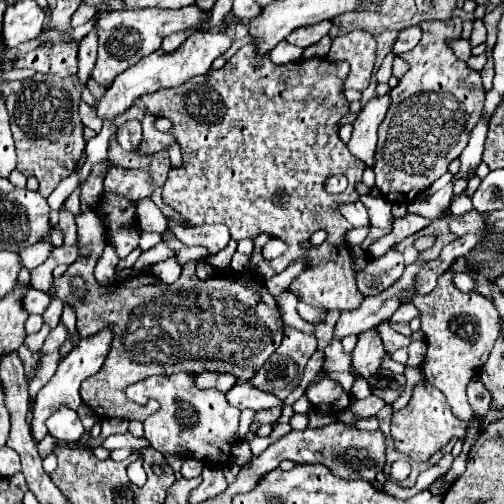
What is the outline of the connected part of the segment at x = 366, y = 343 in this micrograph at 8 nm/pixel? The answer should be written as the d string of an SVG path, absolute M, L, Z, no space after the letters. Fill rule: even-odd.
M375 328L359 334L357 346L353 350L353 374L357 378L371 378L383 368L381 362L385 356L387 352Z

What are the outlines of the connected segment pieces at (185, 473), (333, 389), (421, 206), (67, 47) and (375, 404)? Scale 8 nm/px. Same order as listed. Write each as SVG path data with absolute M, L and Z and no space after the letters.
M185 460L183 468L181 468L181 476L183 478L195 478L195 476L201 476L201 470L203 470L203 466L199 466L199 462Z
M323 376L317 382L309 382L305 396L315 408L325 406L327 410L345 410L351 402L351 396L343 390L343 386L329 376Z
M453 182L449 186L445 186L445 188L441 188L439 192L435 192L427 200L419 200L417 198L417 200L409 202L407 210L411 214L419 214L419 216L423 216L423 218L427 218L431 222L437 222L437 220L443 218L443 210L449 208L449 202L453 198L453 190L451 188L453 188Z
M77 42L55 44L53 48L35 48L27 54L17 52L15 68L35 68L43 74L57 74L59 78L69 78L77 72Z
M371 394L371 396L365 398L365 400L355 400L353 410L355 410L355 414L357 414L359 418L369 418L369 416L379 414L379 410L385 408L385 406L387 406L387 402L385 402L383 398Z

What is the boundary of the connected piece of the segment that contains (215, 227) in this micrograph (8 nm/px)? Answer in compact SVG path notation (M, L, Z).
M167 220L167 224L171 224L171 232L175 238L179 238L183 244L187 246L207 246L213 252L223 250L229 240L231 234L227 232L227 226L223 224L203 224L203 226L185 226L185 222L175 222L175 220Z

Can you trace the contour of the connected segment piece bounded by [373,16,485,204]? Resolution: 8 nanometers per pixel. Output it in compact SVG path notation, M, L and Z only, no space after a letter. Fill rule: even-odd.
M461 18L429 20L419 24L423 36L419 44L399 58L405 60L409 70L397 88L403 88L401 102L393 100L385 120L379 126L379 142L375 152L377 188L389 202L407 204L427 190L437 178L447 172L451 160L459 158L469 142L469 134L479 122L485 90L481 74L461 62L449 42L461 38Z

